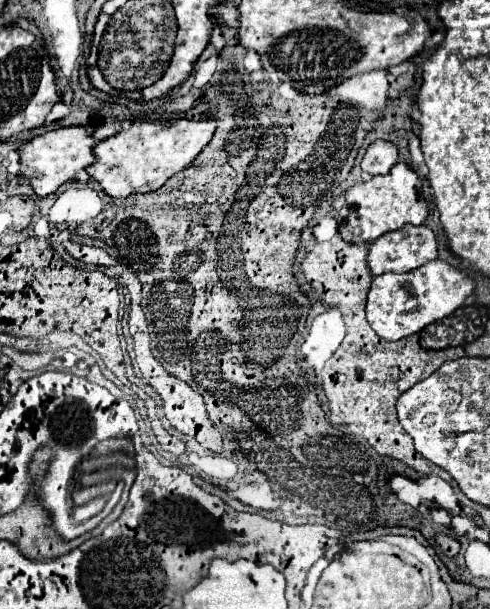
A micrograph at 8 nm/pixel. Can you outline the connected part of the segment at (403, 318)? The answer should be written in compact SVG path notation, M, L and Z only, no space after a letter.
M432 260L426 266L406 274L376 276L366 304L366 316L372 330L384 340L400 340L418 334L424 326L450 316L474 290L474 280L458 272L444 260Z

